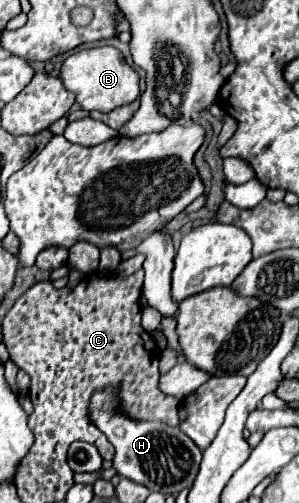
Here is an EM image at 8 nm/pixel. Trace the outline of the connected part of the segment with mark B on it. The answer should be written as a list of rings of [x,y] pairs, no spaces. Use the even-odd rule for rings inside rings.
[[[99,46],[71,54],[61,66],[61,80],[67,90],[77,94],[77,104],[87,112],[111,112],[117,106],[137,100],[141,94],[139,74],[125,62],[123,54],[113,46]]]

